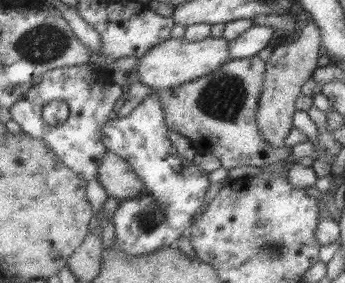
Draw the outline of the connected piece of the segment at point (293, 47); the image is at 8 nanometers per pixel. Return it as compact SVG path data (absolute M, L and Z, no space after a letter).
M309 19L289 43L273 48L270 57L265 61L263 87L259 92L255 112L260 139L266 141L270 147L278 149L284 148L284 139L292 128L291 116L296 110L294 100L304 90L304 84L312 77L312 72L318 68L317 59L322 52L319 30Z

